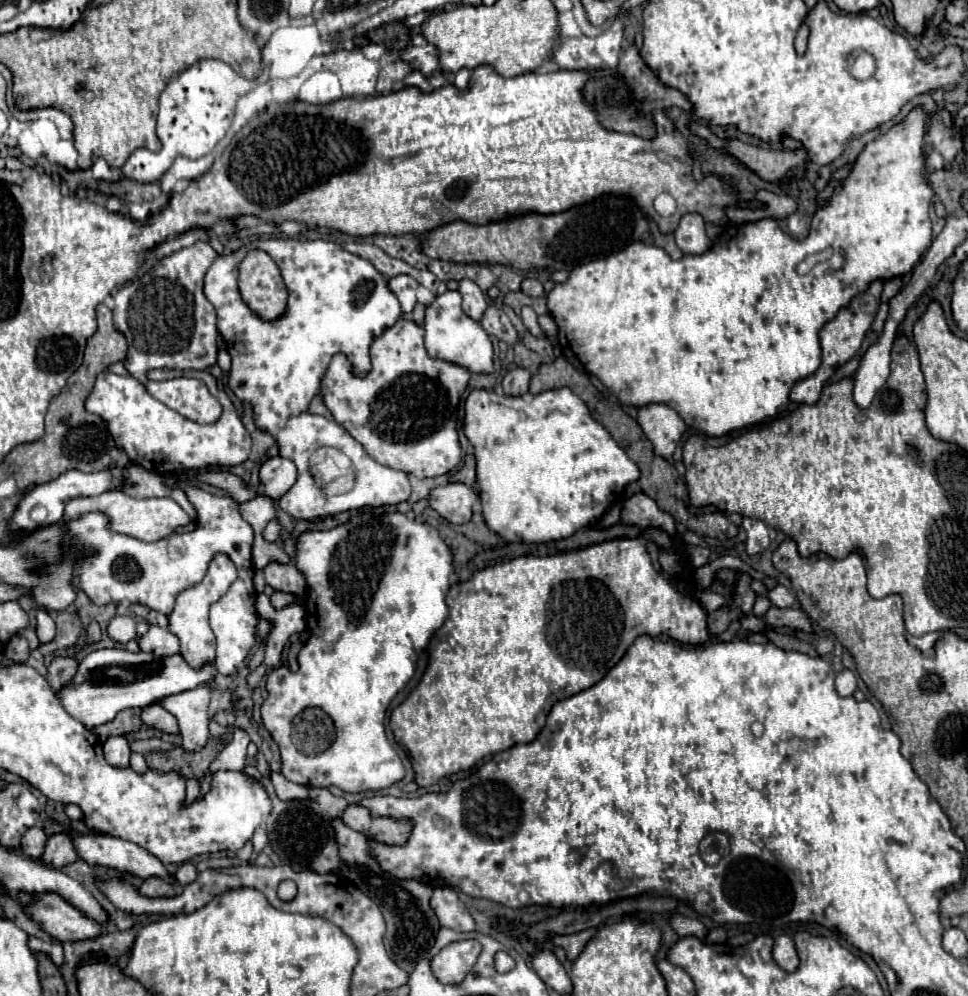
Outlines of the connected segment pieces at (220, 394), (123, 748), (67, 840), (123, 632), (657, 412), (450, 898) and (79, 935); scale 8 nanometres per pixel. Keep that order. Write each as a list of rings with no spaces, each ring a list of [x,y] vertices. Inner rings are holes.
[[[157,369],[149,371],[147,375],[153,381],[165,381],[175,377],[197,377],[205,381],[209,393],[221,403],[223,415],[217,423],[211,425],[199,425],[177,411],[165,407],[161,401],[153,399],[145,385],[139,383],[131,375],[115,375],[111,371],[103,371],[97,375],[95,387],[91,391],[91,397],[87,397],[85,407],[89,413],[97,413],[105,419],[109,433],[113,435],[115,443],[127,453],[127,457],[141,465],[147,471],[153,471],[157,475],[173,475],[181,471],[197,471],[205,467],[233,467],[241,465],[251,451],[251,437],[247,429],[243,427],[231,399],[225,391],[217,389],[213,375],[207,371],[169,371],[169,369]],[[195,373],[195,375],[191,375]]]
[[[117,735],[117,737],[109,737],[105,743],[103,743],[103,753],[105,753],[105,759],[109,763],[113,763],[115,767],[127,767],[129,765],[129,743],[123,735]]]
[[[53,833],[53,835],[47,839],[45,853],[43,853],[41,859],[43,859],[45,863],[53,865],[55,869],[73,863],[73,861],[77,859],[77,851],[75,851],[75,845],[73,845],[71,835],[69,835],[69,833]]]
[[[117,615],[111,619],[109,623],[109,637],[119,641],[121,645],[125,645],[127,641],[131,639],[137,639],[137,633],[135,633],[135,625],[137,625],[137,619],[129,617],[129,615]]]
[[[647,405],[639,409],[637,423],[641,425],[647,439],[653,443],[657,455],[671,459],[677,443],[687,431],[685,421],[669,405]]]
[[[437,887],[431,897],[431,909],[439,917],[439,923],[443,927],[455,929],[455,931],[473,931],[475,921],[465,909],[465,905],[459,901],[457,893],[449,887]]]
[[[57,893],[39,895],[37,903],[27,907],[27,913],[35,923],[39,923],[51,937],[61,943],[95,939],[103,929],[101,923],[83,915],[77,907],[67,903]]]

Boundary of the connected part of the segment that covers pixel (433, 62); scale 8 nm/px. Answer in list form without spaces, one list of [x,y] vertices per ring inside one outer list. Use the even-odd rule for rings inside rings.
[[[429,43],[423,47],[407,47],[401,57],[407,63],[417,63],[417,71],[421,71],[425,77],[431,77],[439,65],[439,51]]]

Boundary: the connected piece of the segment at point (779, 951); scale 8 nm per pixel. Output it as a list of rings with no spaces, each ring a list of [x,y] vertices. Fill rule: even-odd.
[[[781,935],[775,939],[773,947],[773,959],[777,965],[781,965],[785,971],[795,971],[799,967],[799,955],[795,949],[795,943],[789,935]]]

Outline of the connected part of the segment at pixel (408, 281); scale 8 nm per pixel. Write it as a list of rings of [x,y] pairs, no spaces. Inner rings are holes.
[[[397,275],[397,277],[389,279],[389,289],[399,299],[403,313],[411,313],[417,303],[417,297],[415,297],[417,281],[409,275]]]

